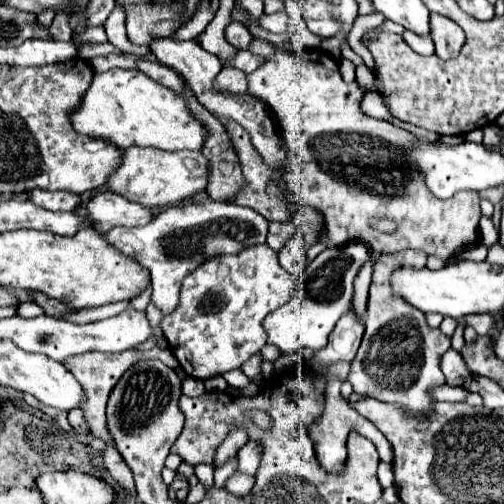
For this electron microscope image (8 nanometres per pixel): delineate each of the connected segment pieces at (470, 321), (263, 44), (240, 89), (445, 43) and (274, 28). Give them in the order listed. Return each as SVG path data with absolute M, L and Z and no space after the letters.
M466 315L464 321L466 321L466 325L472 327L478 335L486 335L486 333L492 329L494 315Z
M254 39L250 43L250 53L258 55L258 57L264 57L264 59L270 59L276 53L276 45L266 41L266 39Z
M222 69L214 79L214 89L222 93L244 93L246 91L246 75L238 69Z
M438 13L430 15L430 29L438 57L457 57L465 43L464 31L455 22Z
M272 13L262 15L258 21L258 27L270 33L284 33L288 29L288 15L286 13Z

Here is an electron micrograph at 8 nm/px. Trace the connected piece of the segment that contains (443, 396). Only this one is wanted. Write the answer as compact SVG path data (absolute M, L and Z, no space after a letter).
M444 385L444 387L432 389L432 393L436 395L436 401L464 401L470 391L464 389L464 387L450 387L450 385Z

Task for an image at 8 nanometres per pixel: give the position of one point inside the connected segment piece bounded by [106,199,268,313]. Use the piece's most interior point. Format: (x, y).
(176, 241)

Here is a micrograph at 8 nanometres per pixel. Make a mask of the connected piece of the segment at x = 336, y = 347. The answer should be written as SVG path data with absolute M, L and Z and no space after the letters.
M350 307L350 311L344 313L342 319L336 323L332 335L328 337L328 345L314 354L310 365L319 365L322 370L336 361L352 361L360 347L362 335L364 325L354 313L354 307Z

